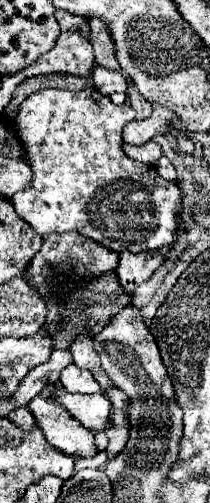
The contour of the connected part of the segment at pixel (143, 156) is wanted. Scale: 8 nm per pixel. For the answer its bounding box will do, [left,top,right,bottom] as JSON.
[121,140,161,164]

